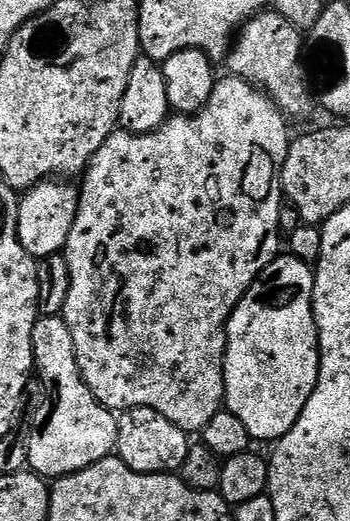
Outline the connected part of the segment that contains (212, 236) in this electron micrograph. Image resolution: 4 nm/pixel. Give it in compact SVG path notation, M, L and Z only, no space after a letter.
M234 77L220 78L216 82L213 93L209 97L209 101L200 110L193 115L176 114L174 117L168 118L163 126L157 128L156 131L150 131L144 135L130 135L129 132L122 129L116 130L105 141L105 145L101 145L101 149L97 149L97 153L88 163L85 174L81 179L81 190L79 192L79 208L77 209L77 217L73 221L73 229L69 229L69 237L65 248L65 256L68 263L68 297L64 301L64 307L61 318L65 321L65 325L69 325L69 333L73 333L73 345L75 346L75 356L77 357L77 365L79 372L83 374L83 380L89 385L89 389L97 397L97 401L101 401L101 405L105 405L109 410L116 413L128 411L131 407L148 407L157 413L161 413L165 417L169 417L169 421L173 421L173 425L177 425L188 433L201 433L205 429L205 425L209 425L209 421L213 421L213 417L217 417L219 411L224 410L225 400L225 377L223 376L223 358L227 352L227 322L233 313L233 309L241 301L241 297L253 285L253 281L260 275L267 266L274 260L275 256L280 254L279 247L279 218L283 215L283 207L285 208L285 196L281 190L279 175L283 172L285 165L285 157L287 150L291 148L292 136L287 135L288 120L285 118L279 106L267 96L264 91L259 90L252 83L246 83L244 79L236 79Z

